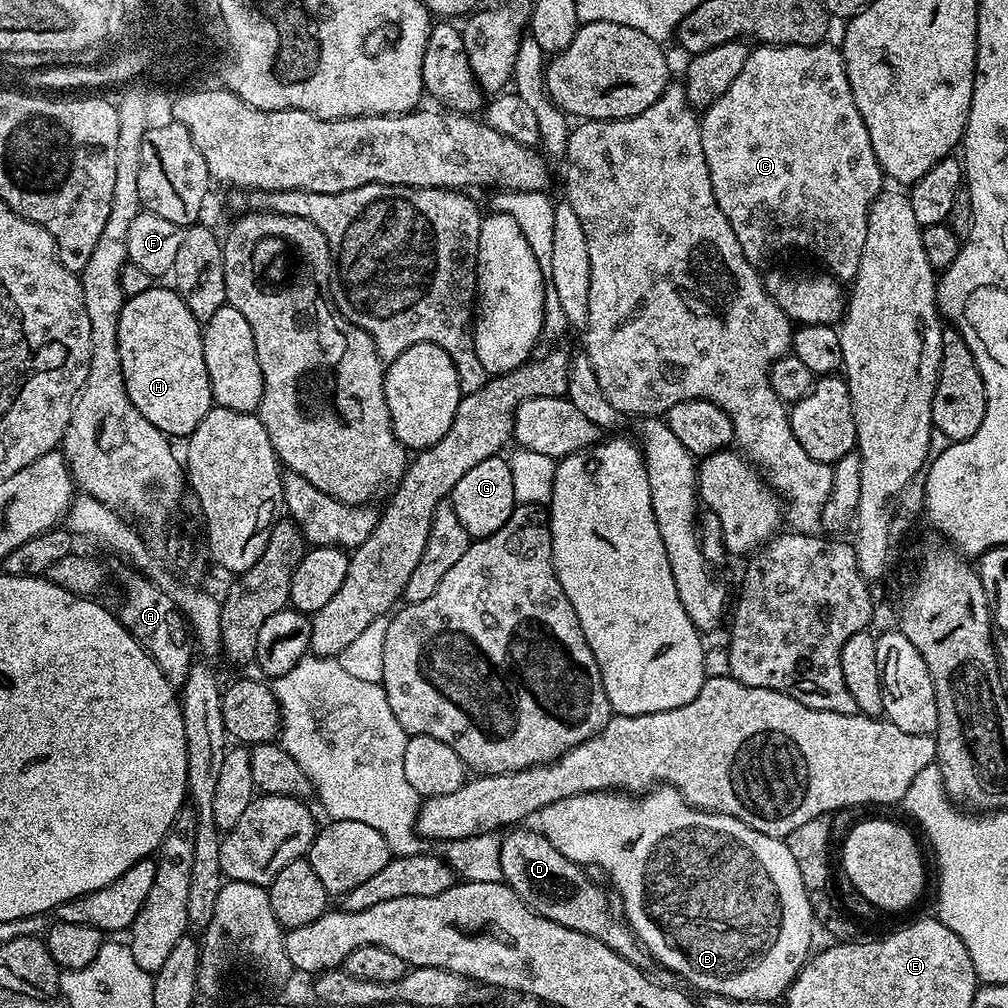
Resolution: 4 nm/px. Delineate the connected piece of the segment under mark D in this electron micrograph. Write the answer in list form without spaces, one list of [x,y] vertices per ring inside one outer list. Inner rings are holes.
[[[511,829],[500,843],[503,881],[512,892],[540,916],[602,941],[637,967],[647,967],[650,960],[643,945],[625,923],[608,920],[608,902],[599,886],[585,873],[587,871],[555,850],[543,833],[522,829]]]

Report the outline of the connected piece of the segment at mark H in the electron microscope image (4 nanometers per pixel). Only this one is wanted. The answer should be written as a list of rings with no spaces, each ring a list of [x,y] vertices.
[[[153,286],[142,294],[125,299],[120,311],[120,321],[116,327],[116,345],[130,402],[134,402],[137,410],[165,436],[187,438],[192,435],[198,422],[206,418],[208,411],[214,407],[214,401],[204,361],[201,321],[196,320],[194,314],[190,314],[180,293],[171,287],[168,288]]]

